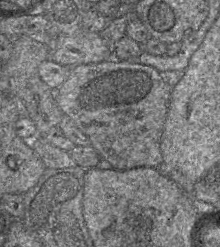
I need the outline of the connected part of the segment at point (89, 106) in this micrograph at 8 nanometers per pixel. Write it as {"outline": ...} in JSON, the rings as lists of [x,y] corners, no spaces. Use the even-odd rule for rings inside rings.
{"outline":[[[111,58],[69,68],[66,80],[54,93],[63,114],[87,136],[90,146],[98,152],[100,159],[108,161],[113,169],[128,170],[136,167],[158,168],[161,165],[160,139],[167,116],[171,88],[154,67]]]}

